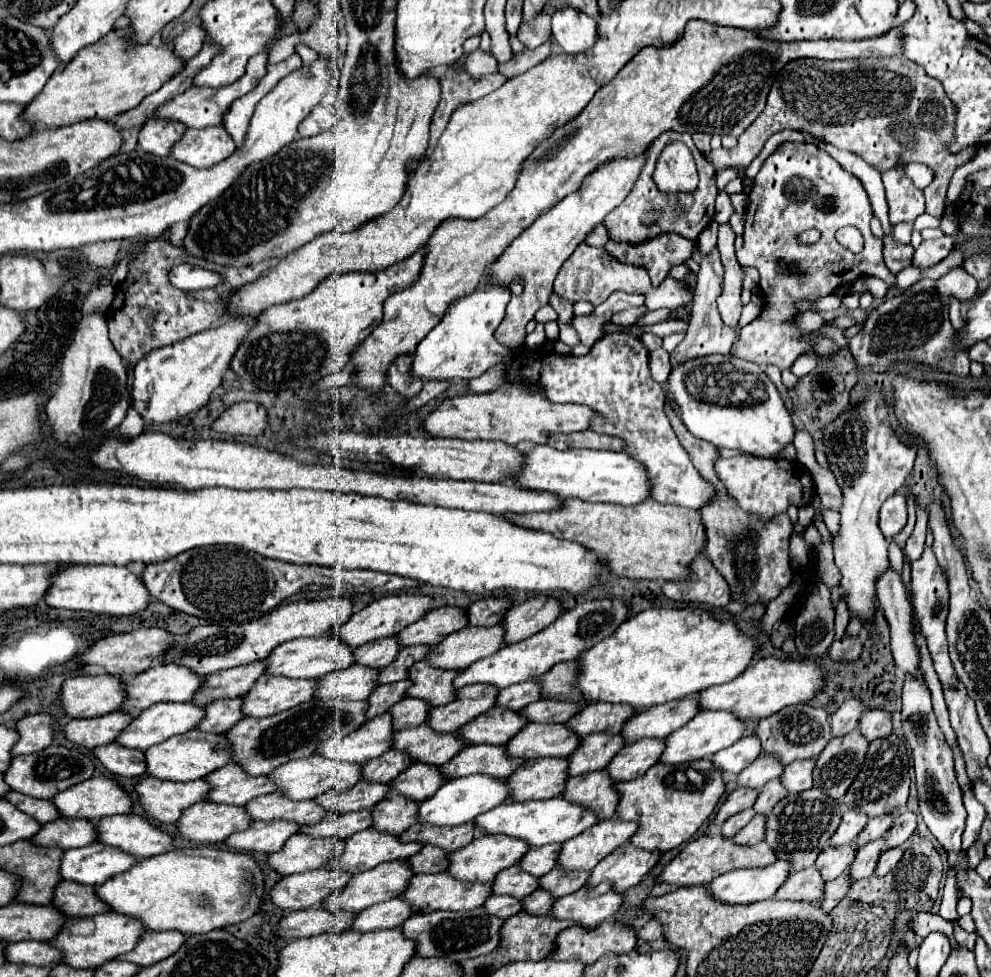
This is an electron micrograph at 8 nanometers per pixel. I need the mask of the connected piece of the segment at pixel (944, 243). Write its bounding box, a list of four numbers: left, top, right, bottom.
[914,237,954,267]

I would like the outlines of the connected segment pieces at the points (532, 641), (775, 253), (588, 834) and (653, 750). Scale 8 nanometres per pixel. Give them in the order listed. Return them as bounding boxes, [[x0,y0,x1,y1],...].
[[454,599,630,689],[734,143,896,369],[558,819,638,871],[608,739,666,781]]

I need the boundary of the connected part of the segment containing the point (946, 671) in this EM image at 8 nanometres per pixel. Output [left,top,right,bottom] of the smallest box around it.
[910,547,956,687]

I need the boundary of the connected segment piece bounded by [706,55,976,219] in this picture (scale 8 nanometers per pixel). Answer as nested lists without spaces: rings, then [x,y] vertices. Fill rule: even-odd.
[[[904,55],[894,57],[868,57],[868,59],[842,59],[842,61],[814,61],[796,59],[788,63],[768,93],[766,109],[758,119],[738,137],[736,149],[718,149],[706,155],[716,173],[734,167],[738,177],[744,177],[746,167],[762,151],[770,135],[794,129],[806,131],[818,141],[830,143],[838,149],[848,149],[862,157],[878,171],[890,169],[898,159],[924,163],[934,171],[934,181],[924,189],[926,213],[932,217],[944,215],[944,197],[956,167],[974,157],[974,147],[952,155],[946,147],[954,135],[954,107],[946,97],[942,85],[928,77],[926,71],[910,63]]]

